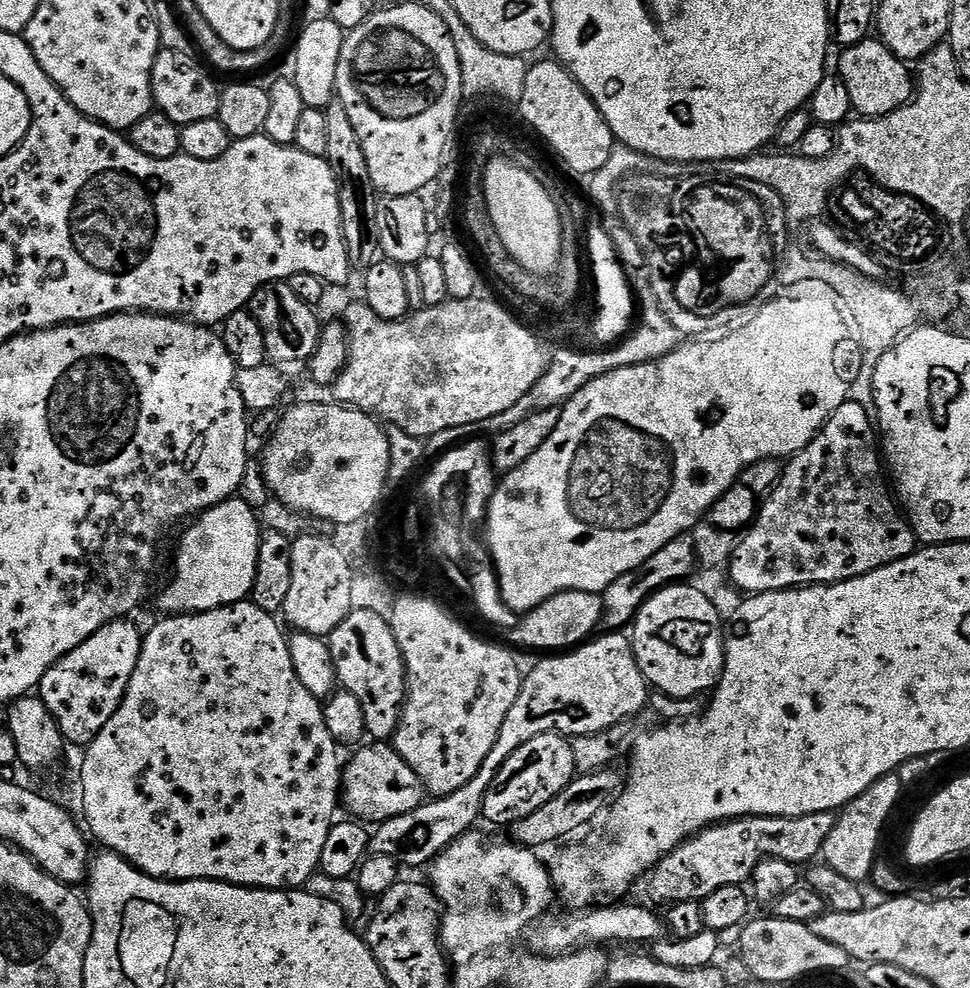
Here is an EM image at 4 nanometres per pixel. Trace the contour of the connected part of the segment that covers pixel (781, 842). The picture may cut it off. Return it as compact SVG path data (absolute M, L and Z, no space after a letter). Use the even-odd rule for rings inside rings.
M836 812L806 814L798 818L745 816L713 824L663 856L643 877L644 892L653 900L653 905L664 903L664 906L671 906L679 900L705 900L722 886L747 885L758 862L763 860L811 865L823 853L826 838L830 838L830 830L836 825L836 817Z

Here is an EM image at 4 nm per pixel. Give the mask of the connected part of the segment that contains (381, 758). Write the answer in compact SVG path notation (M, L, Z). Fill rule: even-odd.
M368 742L357 747L353 752L356 753L353 754L352 761L349 764L347 761L342 768L342 804L343 807L348 807L349 817L360 822L372 820L373 825L378 825L390 818L398 818L398 814L410 814L410 810L425 803L426 793L423 782L418 778L418 774L414 774L414 770L410 770L410 766L406 766L402 754L398 754L391 743Z

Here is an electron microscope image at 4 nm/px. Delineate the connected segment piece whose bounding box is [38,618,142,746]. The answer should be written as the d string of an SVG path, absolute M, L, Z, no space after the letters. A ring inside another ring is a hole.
M125 618L102 626L102 630L63 656L42 678L38 694L46 702L50 714L54 714L69 745L87 746L119 710L140 657L142 632L132 622Z

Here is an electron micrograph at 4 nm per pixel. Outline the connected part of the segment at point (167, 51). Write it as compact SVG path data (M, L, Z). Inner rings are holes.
M165 47L156 56L152 71L152 99L155 107L178 125L215 120L220 114L221 85L212 81L209 69L176 48Z

